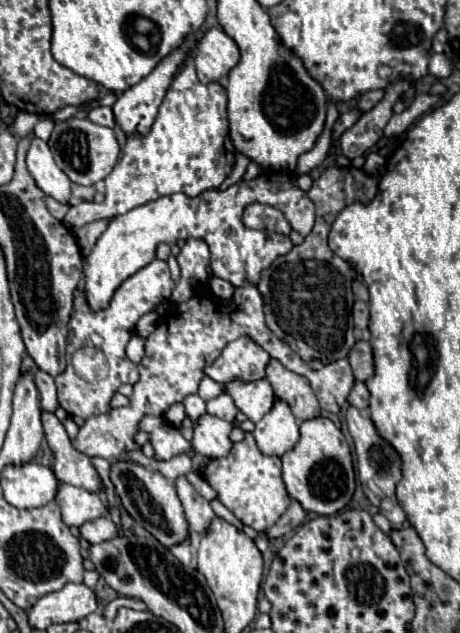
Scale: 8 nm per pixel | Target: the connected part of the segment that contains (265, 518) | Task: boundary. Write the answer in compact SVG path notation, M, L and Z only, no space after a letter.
M245 432L245 438L235 442L227 456L213 458L201 472L201 478L207 480L209 486L217 492L217 500L225 508L229 508L237 518L243 520L245 526L251 526L257 532L269 530L291 504L291 498L281 480L281 458L263 454L257 448L251 432Z

